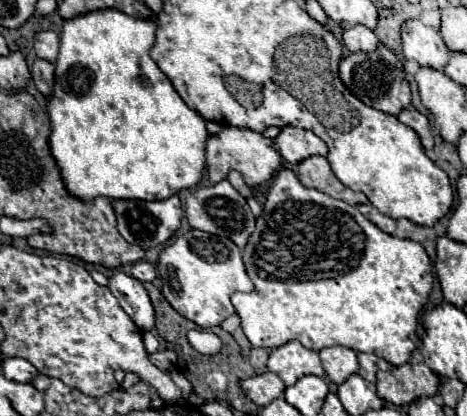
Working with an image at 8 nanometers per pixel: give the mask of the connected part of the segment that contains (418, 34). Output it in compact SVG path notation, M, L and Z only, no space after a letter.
M407 20L401 32L403 56L407 60L415 60L419 66L427 66L433 70L443 70L447 66L451 52L447 50L437 30L425 26L419 20Z

